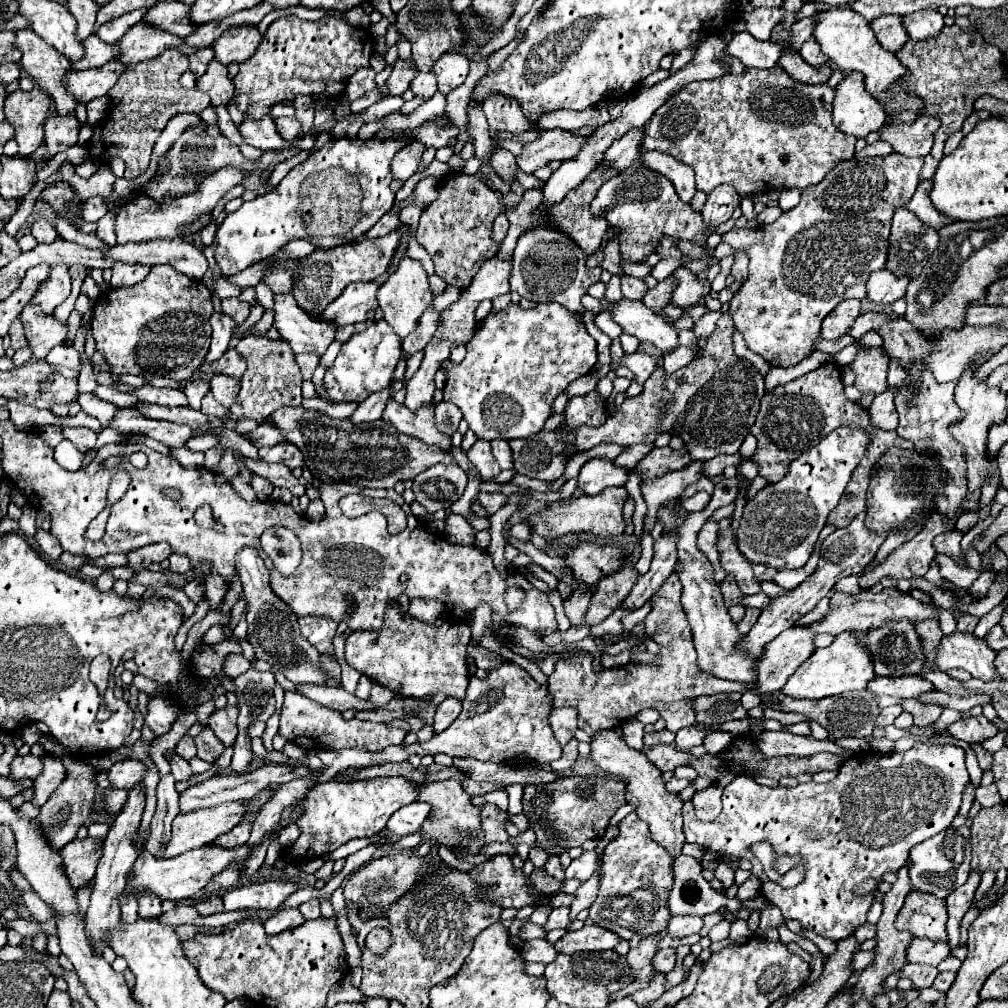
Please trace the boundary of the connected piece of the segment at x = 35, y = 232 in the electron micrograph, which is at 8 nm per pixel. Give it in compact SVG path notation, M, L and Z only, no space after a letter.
M40 218L32 224L32 236L38 240L38 242L44 242L44 244L52 244L56 238L58 238L58 232L54 230L54 226L46 220L46 218Z

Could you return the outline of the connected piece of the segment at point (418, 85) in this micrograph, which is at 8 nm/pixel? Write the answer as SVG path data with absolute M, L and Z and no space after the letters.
M428 72L428 74L418 74L412 84L410 84L410 90L414 92L414 96L420 96L422 100L430 100L436 92L436 74L434 72Z

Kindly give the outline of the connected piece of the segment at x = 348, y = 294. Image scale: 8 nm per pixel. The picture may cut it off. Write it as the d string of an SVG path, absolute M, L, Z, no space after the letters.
M358 282L350 284L338 300L334 300L318 320L334 320L336 326L348 326L356 322L366 322L368 312L374 312L378 308L376 292L380 288L380 282Z

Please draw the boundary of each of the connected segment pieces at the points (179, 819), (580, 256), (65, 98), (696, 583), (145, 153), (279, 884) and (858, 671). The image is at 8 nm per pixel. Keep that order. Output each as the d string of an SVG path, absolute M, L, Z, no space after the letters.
M226 802L214 808L198 808L178 814L172 822L172 838L164 850L164 858L180 856L188 850L214 842L220 834L230 832L250 812L242 802Z
M546 222L534 224L534 228L526 230L518 238L518 246L514 250L514 268L510 276L510 288L512 292L518 292L522 298L534 300L534 302L558 302L570 312L582 314L582 322L586 324L588 332L596 338L598 342L598 364L594 366L592 374L596 378L604 378L610 372L610 338L594 324L596 314L586 310L580 304L580 298L586 294L586 288L594 282L600 280L602 268L588 268L586 266L586 254L578 244L574 244L564 232L558 232L556 228L550 228Z
M18 30L16 46L24 54L20 60L22 70L36 82L38 88L48 90L56 102L58 116L74 114L76 100L70 96L70 92L66 92L66 86L62 82L72 72L70 60L58 54L32 30Z
M736 476L718 482L714 492L712 492L710 506L704 512L694 512L694 514L686 516L686 520L684 520L684 524L680 526L680 532L678 532L678 568L682 570L680 572L680 582L684 586L682 606L684 606L684 612L688 616L692 632L694 632L694 646L696 646L696 652L698 652L698 666L704 672L714 674L718 678L742 682L742 684L746 684L746 690L758 690L758 686L756 686L758 678L756 678L756 670L754 670L756 660L750 660L750 656L740 654L738 644L742 642L742 634L738 632L736 624L732 622L732 618L726 610L720 586L712 578L712 574L714 574L712 564L708 562L708 558L696 546L696 536L698 536L700 528L704 526L704 522L720 506L726 506L726 504L734 502L736 496L738 496L738 488L740 488L740 478L736 478Z
M168 49L154 60L128 65L128 70L122 73L118 84L108 92L112 102L108 116L92 126L92 136L88 140L90 158L100 164L120 158L126 164L124 178L138 178L148 168L152 146L164 130L166 122L178 112L200 112L210 106L210 96L206 96L204 92L182 88L178 78L188 70L188 64L188 56L184 56L179 50Z
M270 880L262 884L246 884L242 888L228 890L224 900L224 910L276 910L280 904L298 890L296 882L290 880Z
M842 632L830 646L818 648L814 656L810 656L810 660L806 660L806 664L802 664L794 672L794 676L790 676L786 688L782 688L782 694L790 698L820 700L826 696L842 694L846 690L864 690L872 678L876 678L876 674L868 650L858 644L858 638L854 634Z

